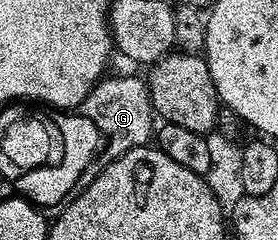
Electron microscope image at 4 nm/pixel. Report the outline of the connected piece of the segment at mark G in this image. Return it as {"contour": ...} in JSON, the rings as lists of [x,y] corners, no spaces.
{"contour":[[[105,76],[89,91],[86,99],[78,106],[79,112],[94,123],[104,142],[98,157],[101,162],[116,161],[126,151],[147,145],[154,137],[154,110],[148,82],[141,77]]]}

